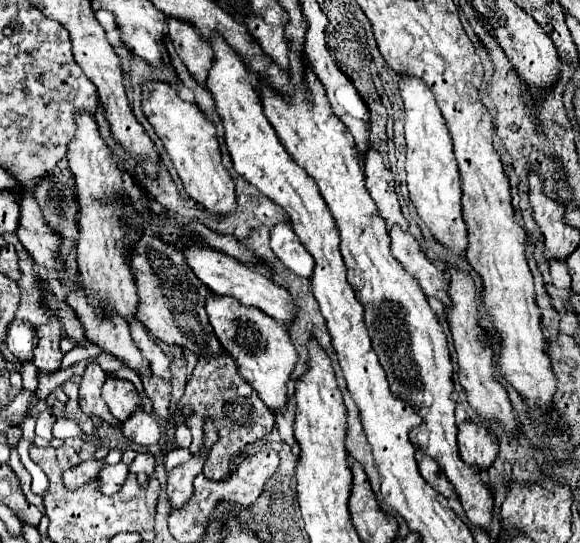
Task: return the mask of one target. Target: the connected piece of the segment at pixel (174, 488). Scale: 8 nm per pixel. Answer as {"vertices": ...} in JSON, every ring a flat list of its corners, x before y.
{"vertices":[[193,454,191,460,173,468,167,480,167,496,173,508,181,508,193,494,193,478,203,470,207,454]]}

